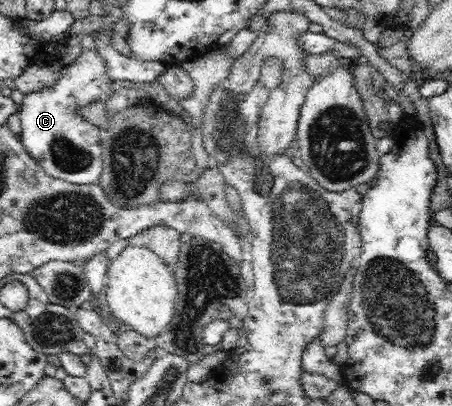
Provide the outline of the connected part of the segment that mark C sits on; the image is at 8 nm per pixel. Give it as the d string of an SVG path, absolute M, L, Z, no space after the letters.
M82 48L72 64L61 67L56 82L22 97L19 111L21 142L50 176L77 185L98 182L103 173L99 127L84 118L84 109L92 103L107 101L115 86L116 81L110 77L104 57L96 49Z

